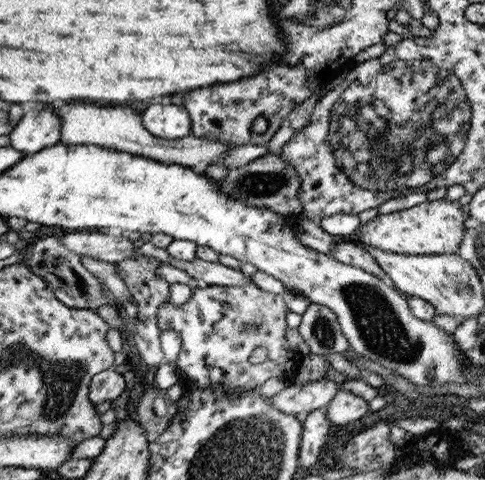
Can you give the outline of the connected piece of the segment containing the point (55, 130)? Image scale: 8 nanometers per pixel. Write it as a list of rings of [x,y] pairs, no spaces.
[[[49,104],[39,110],[22,112],[19,122],[8,135],[9,146],[22,155],[32,155],[58,143],[60,125],[61,117],[49,108]]]

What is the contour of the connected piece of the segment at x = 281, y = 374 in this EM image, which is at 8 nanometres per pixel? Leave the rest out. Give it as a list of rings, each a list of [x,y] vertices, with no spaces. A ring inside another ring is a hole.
[[[207,285],[205,288],[193,289],[190,297],[182,305],[173,305],[169,300],[162,302],[156,310],[156,323],[160,332],[174,330],[181,339],[179,352],[173,364],[178,368],[180,382],[191,383],[191,389],[204,389],[214,387],[215,384],[223,384],[222,389],[229,388],[230,393],[239,396],[245,389],[256,389],[267,378],[290,378],[297,369],[300,359],[295,351],[292,351],[285,337],[285,312],[289,311],[281,295],[267,293],[255,286],[216,286]],[[257,346],[267,349],[267,358],[261,363],[254,365],[249,363],[249,354]]]

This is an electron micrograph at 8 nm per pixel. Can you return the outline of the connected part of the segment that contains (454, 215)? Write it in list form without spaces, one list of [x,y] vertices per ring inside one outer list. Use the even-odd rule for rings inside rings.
[[[425,200],[400,211],[377,214],[358,228],[358,241],[385,252],[404,255],[453,254],[457,252],[465,229],[464,221],[468,219],[466,209],[458,201]]]

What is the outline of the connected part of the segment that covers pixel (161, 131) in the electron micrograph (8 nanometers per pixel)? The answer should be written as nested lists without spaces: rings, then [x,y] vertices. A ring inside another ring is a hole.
[[[155,100],[147,105],[140,117],[143,129],[159,139],[177,140],[190,134],[190,118],[182,106]]]

